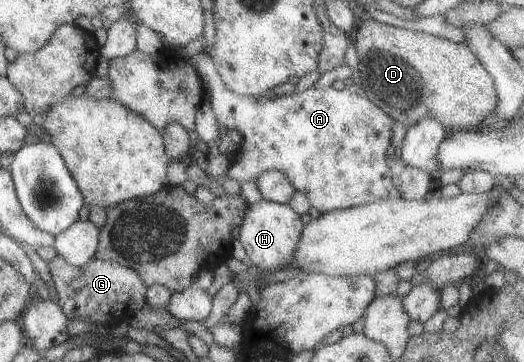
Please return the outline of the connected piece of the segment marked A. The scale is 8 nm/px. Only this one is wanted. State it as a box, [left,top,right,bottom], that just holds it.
[184,52,402,215]

